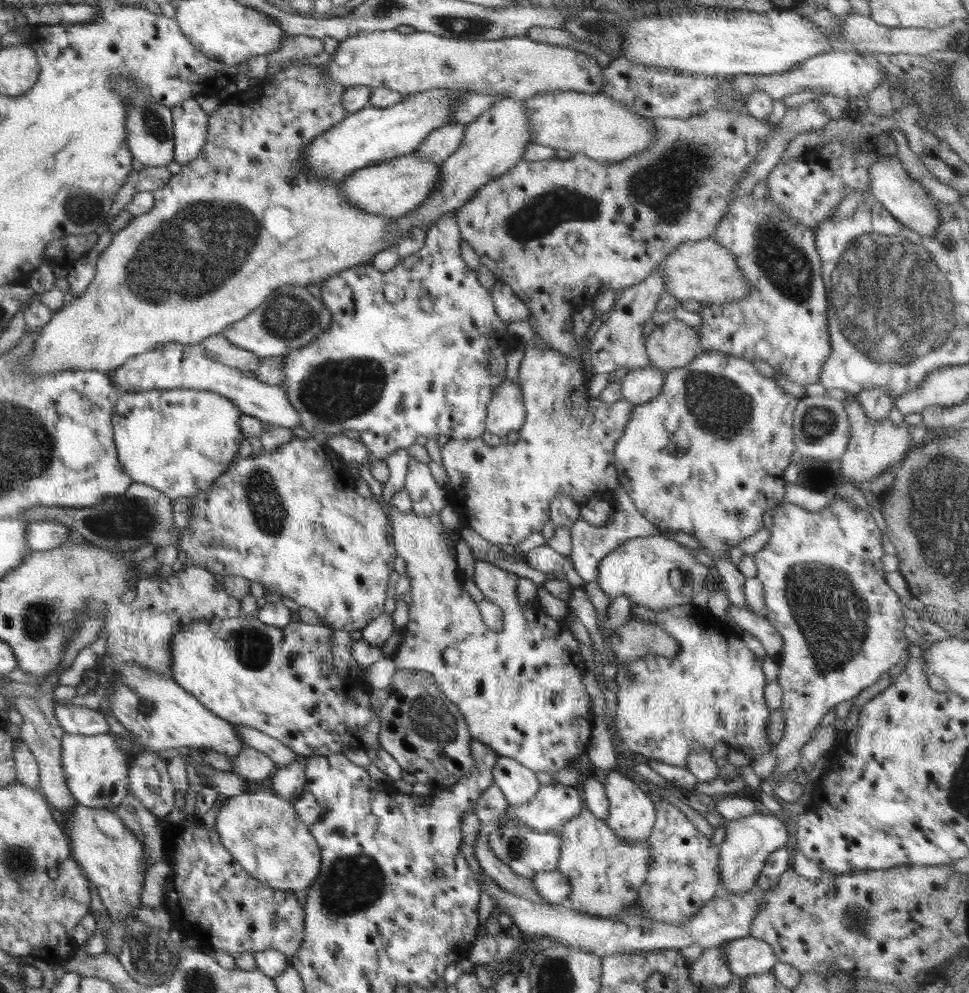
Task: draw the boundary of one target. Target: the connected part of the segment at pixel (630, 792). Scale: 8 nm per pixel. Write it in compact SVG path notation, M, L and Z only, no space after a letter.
M617 768L609 770L609 774L604 779L604 788L609 802L606 824L620 839L630 840L630 843L648 839L656 820L656 811L655 804L646 795L646 790Z

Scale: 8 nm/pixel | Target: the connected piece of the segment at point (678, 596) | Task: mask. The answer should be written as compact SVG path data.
M661 531L652 536L636 536L603 557L597 568L597 582L611 600L625 594L629 596L632 606L662 610L676 604L690 604L692 598L704 588L704 580L710 574L709 567L694 558L691 548L664 534L665 531Z

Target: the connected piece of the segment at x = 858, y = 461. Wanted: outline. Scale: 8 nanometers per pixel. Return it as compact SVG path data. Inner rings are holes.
M849 395L848 400L843 404L847 412L848 421L851 427L850 441L846 452L841 456L842 472L845 480L854 480L854 485L859 488L862 482L868 485L873 478L884 474L886 466L903 460L908 450L913 446L910 435L910 426L904 422L899 427L892 423L887 417L880 422L872 422L864 412L856 395Z

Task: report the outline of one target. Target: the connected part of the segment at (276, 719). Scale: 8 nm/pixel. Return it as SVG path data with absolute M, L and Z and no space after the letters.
M238 616L222 620L215 618L194 621L182 628L174 637L171 674L173 674L173 679L178 683L178 686L181 686L186 692L192 694L194 698L198 699L198 702L202 703L202 706L205 706L220 718L224 718L232 723L242 723L243 725L251 726L260 732L266 733L302 757L343 754L344 749L360 749L363 751L367 749L380 749L381 746L377 739L379 737L380 721L378 720L377 714L375 714L375 710L373 710L373 706L370 704L371 700L369 700L368 693L370 692L370 688L366 684L364 684L364 688L356 686L349 677L339 675L334 671L333 657L331 654L331 640L334 639L333 633L330 626L322 622L313 625L304 623L303 621L290 621L285 627L276 628L275 626L264 624L256 616Z

